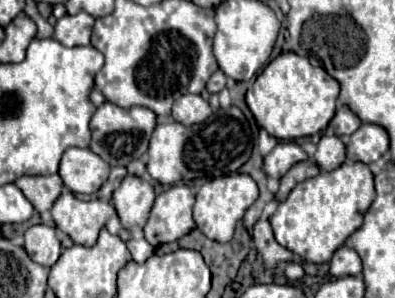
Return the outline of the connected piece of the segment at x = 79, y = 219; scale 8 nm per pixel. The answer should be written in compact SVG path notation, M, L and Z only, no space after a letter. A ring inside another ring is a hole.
M65 190L51 208L55 226L81 246L95 244L97 232L111 214L115 214L115 208L107 200L79 200L69 190Z

